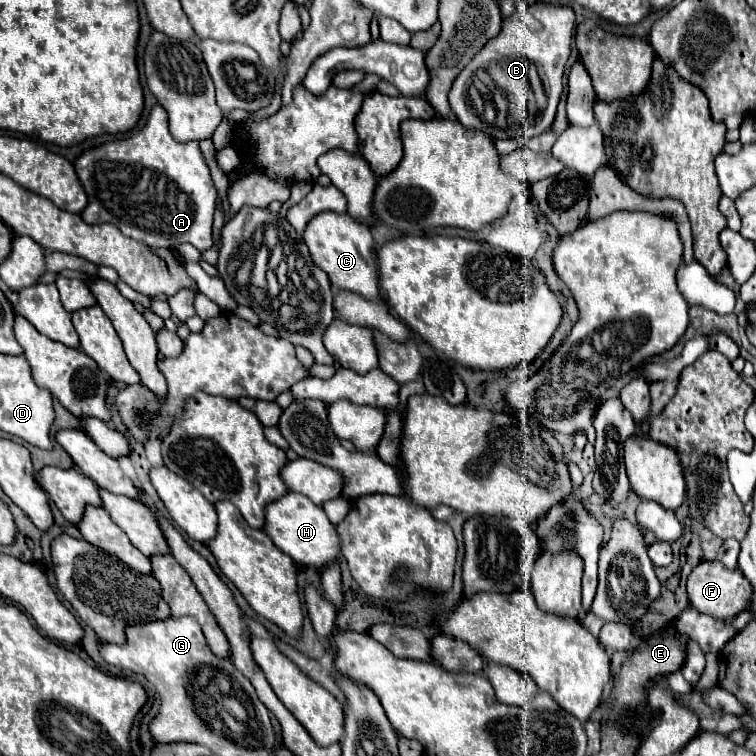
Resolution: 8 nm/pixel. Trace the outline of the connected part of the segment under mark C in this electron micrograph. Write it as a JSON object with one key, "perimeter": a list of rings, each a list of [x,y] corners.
{"perimeter":[[[324,212],[312,218],[308,230],[304,230],[304,242],[312,250],[312,258],[316,258],[318,266],[328,274],[334,286],[342,290],[352,290],[366,300],[380,298],[376,250],[368,226],[356,224],[356,220],[352,220],[348,214]]]}

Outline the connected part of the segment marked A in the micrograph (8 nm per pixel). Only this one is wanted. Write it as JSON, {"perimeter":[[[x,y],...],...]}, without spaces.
{"perimeter":[[[156,104],[148,116],[146,126],[130,138],[114,140],[102,144],[100,148],[92,148],[84,152],[76,160],[76,174],[88,194],[88,206],[82,212],[84,222],[88,224],[114,224],[122,234],[134,238],[136,242],[144,242],[150,248],[168,248],[174,250],[180,244],[192,244],[200,252],[212,246],[212,214],[216,188],[210,178],[210,170],[204,162],[198,142],[180,144],[172,138],[168,130],[168,114]]]}

